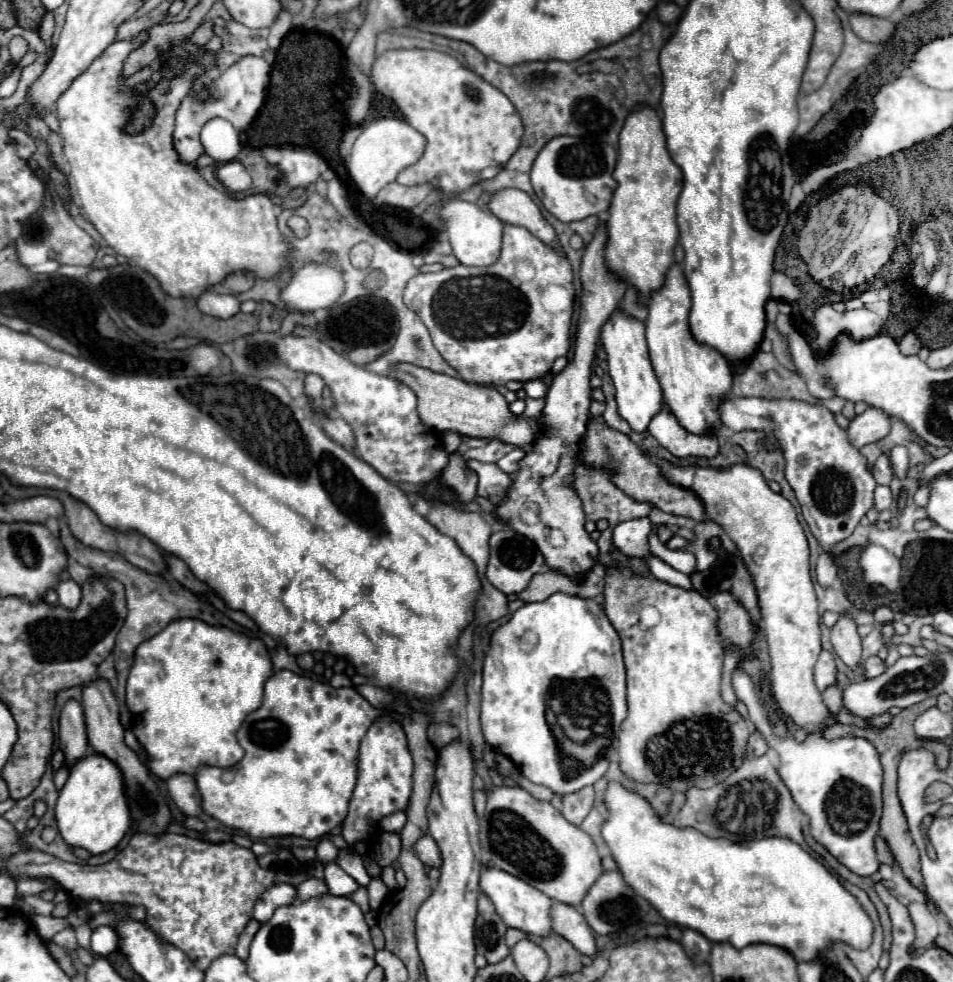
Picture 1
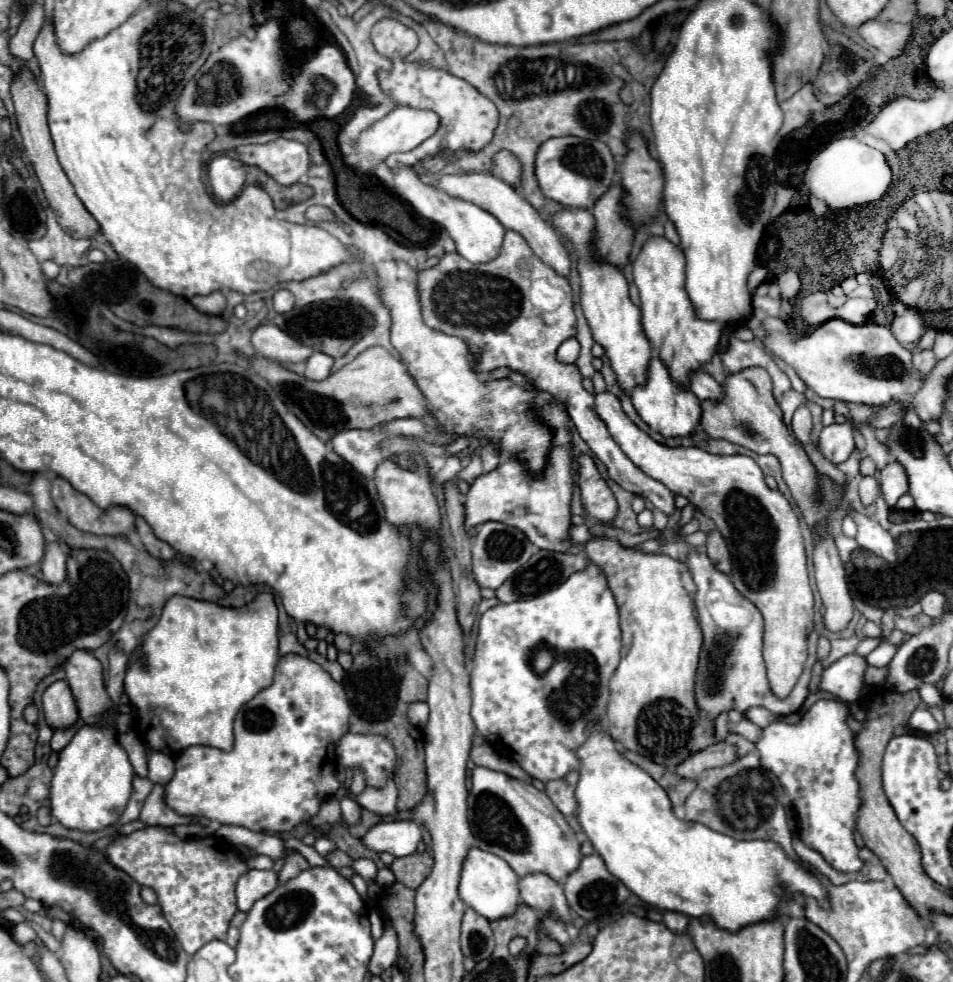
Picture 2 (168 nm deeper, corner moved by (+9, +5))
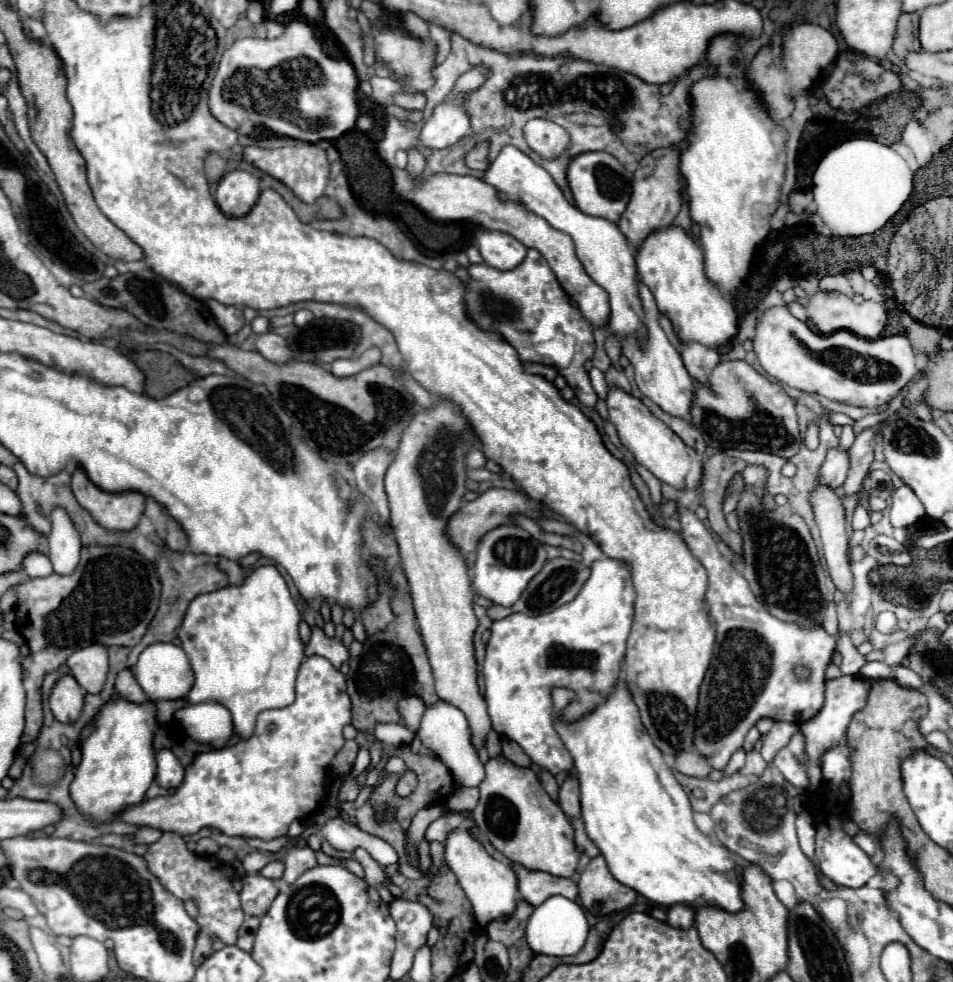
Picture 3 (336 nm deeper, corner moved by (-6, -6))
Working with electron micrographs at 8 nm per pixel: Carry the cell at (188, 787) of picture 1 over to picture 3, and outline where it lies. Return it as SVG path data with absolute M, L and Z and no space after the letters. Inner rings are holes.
M161 749L155 755L157 759L157 775L155 781L165 789L177 789L183 783L185 767L179 763L179 759L173 755L171 749Z

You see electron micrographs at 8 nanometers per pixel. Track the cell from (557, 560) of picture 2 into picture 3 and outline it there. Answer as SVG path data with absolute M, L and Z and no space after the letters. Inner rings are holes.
M551 559L545 563L545 567L531 579L529 587L525 589L525 593L521 593L521 599L513 605L513 607L503 607L503 605L493 605L489 607L489 617L493 619L503 619L511 613L525 613L525 615L539 615L541 611L553 611L555 607L563 605L563 603L569 603L577 593L579 589L583 587L583 583L587 581L587 577L591 575L591 569L589 567L583 567L581 563L577 561L567 561L567 559ZM539 601L541 601L541 609L539 609Z

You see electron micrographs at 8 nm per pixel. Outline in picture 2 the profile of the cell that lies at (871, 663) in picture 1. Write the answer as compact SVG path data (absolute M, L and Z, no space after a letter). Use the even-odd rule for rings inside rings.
M848 654L836 660L832 666L824 668L820 676L820 690L830 692L832 696L854 704L860 698L860 690L864 686L864 672L868 664L858 654Z

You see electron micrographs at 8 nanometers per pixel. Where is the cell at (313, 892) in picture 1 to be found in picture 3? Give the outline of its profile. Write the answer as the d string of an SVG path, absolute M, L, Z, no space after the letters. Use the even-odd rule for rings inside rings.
M309 847L303 849L293 849L289 851L289 855L285 857L285 875L283 879L293 885L307 869L313 869L317 865L315 853Z

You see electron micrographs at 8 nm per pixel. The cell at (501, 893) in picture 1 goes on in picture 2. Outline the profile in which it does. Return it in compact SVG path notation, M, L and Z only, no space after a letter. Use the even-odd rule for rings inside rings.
M470 848L464 858L458 894L466 906L474 908L478 914L482 914L488 920L506 918L508 914L514 914L518 904L522 904L518 890L518 874L500 856L492 852L484 852L480 848Z

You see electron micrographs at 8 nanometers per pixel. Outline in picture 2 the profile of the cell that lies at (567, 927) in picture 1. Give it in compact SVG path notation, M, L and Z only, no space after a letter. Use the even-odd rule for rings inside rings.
M534 872L520 878L518 886L520 898L526 906L532 906L542 914L554 914L558 918L564 918L564 922L570 924L570 908L560 882L552 880L548 874Z

